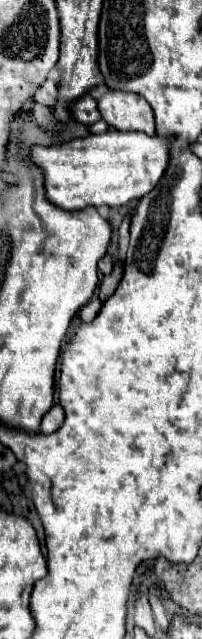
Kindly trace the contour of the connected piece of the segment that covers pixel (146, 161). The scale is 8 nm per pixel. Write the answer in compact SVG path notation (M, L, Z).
M110 129L100 135L70 139L62 145L32 147L32 161L44 169L46 197L68 211L78 211L88 205L120 207L128 201L142 199L150 193L166 173L170 163L170 147L174 137L148 137L134 131L124 133Z

